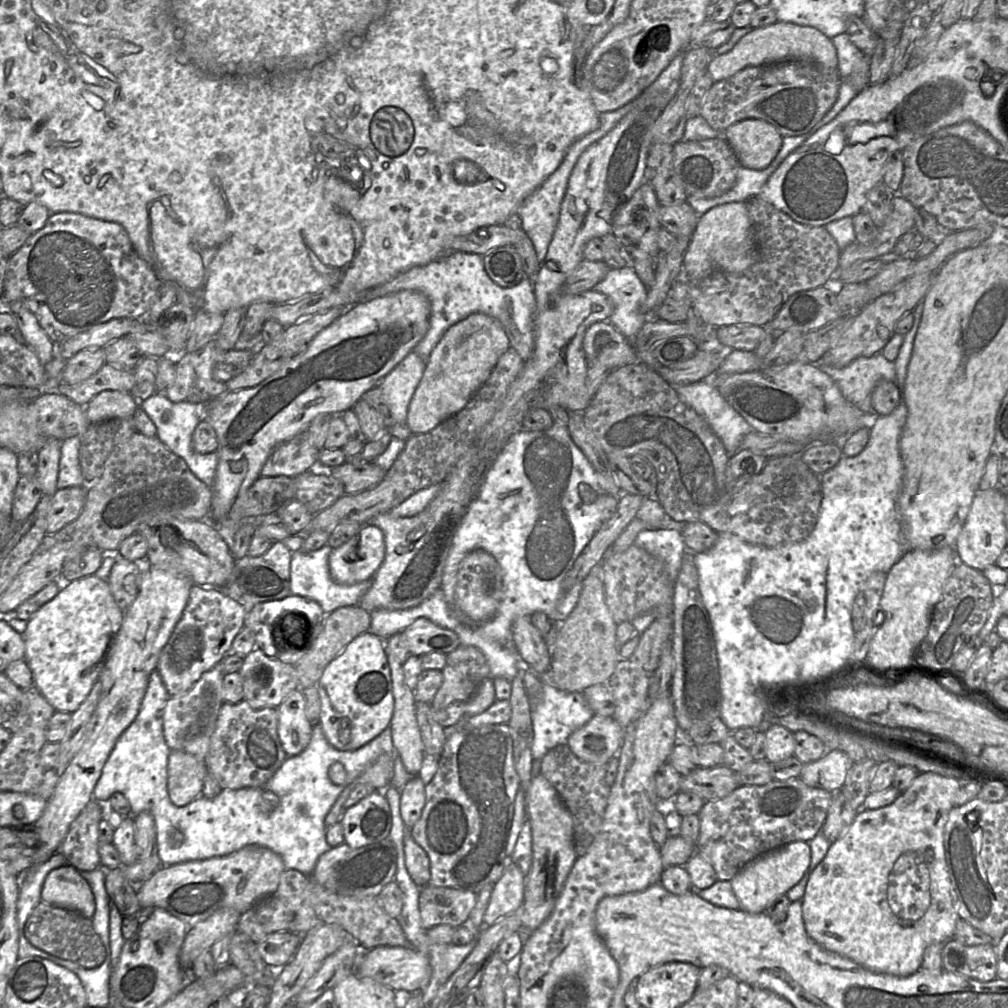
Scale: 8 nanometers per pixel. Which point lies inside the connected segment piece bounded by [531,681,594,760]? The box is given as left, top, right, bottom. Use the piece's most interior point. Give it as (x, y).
(559, 713)

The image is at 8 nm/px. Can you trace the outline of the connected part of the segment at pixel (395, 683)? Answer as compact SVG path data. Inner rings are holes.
M393 655L387 657L394 696L394 710L389 726L393 746L406 770L417 776L424 758L424 746L415 715L415 693L405 682L403 665Z

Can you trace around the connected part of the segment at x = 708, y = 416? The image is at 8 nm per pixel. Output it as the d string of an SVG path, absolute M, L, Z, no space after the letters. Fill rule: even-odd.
M700 380L689 384L672 385L681 398L693 408L722 441L729 455L735 454L743 438L752 430L749 423L724 399L711 380Z

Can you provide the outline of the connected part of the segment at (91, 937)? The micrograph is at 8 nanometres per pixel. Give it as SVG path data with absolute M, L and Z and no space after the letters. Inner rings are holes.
M43 902L33 909L25 922L23 933L34 947L57 958L76 962L86 969L98 967L106 957L106 949L95 933L91 919Z

